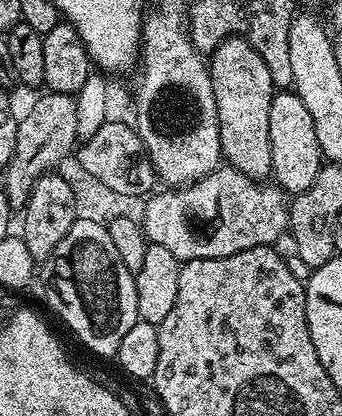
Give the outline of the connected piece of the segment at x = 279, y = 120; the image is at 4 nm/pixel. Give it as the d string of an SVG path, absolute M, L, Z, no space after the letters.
M282 89L272 97L272 110L268 112L268 137L272 141L272 179L281 187L287 196L293 197L304 193L316 181L316 173L324 166L320 141L316 141L316 124L312 122L312 116L300 101L300 97L293 89Z

